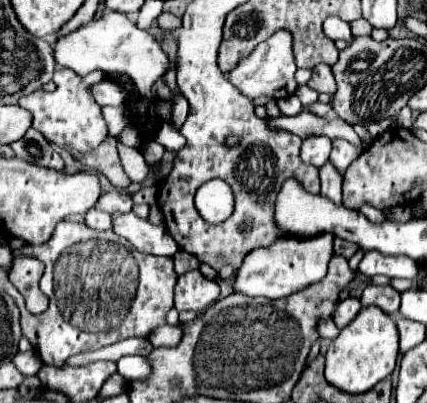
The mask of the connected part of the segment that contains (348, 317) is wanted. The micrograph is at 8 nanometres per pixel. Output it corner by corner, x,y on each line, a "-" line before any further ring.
348,297
348,299
340,301
340,305
336,307
336,313
334,313
334,323
338,325
338,329
344,329
358,315
360,309
362,309
362,305
360,305
360,299
356,299
356,297

